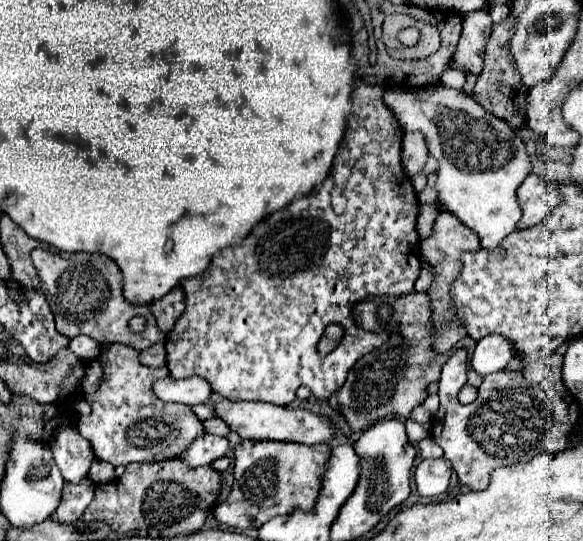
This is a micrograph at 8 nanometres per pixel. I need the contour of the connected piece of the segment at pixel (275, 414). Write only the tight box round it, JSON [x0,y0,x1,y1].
[214,400,334,444]

